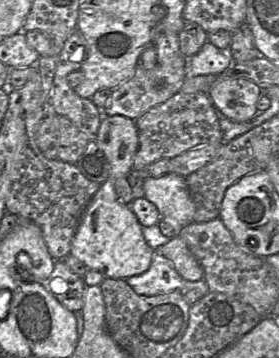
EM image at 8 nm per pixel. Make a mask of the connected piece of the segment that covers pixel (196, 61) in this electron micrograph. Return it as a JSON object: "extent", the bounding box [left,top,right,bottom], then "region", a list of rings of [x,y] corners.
{"extent":[188,41,233,75],"region":[[[209,41],[188,59],[189,75],[219,75],[233,64],[230,48],[229,51],[223,51]]]}

